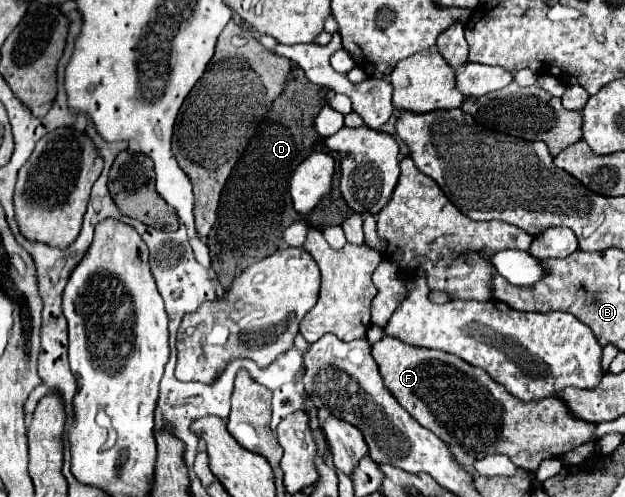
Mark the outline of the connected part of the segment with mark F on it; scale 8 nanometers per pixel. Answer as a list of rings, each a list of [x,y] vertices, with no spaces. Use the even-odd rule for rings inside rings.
[[[387,335],[371,351],[385,387],[401,407],[441,441],[461,445],[475,459],[503,453],[515,465],[537,471],[541,459],[559,459],[583,443],[595,441],[597,425],[575,417],[563,399],[549,397],[523,403],[495,383],[483,369],[465,363],[457,355],[407,345]]]

